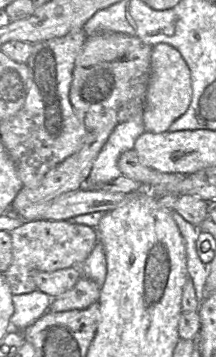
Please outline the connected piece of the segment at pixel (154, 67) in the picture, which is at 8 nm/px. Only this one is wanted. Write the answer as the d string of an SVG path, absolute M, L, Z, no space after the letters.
M167 43L152 47L151 75L147 89L142 124L145 131L162 133L189 107L192 96L189 67L181 53Z

